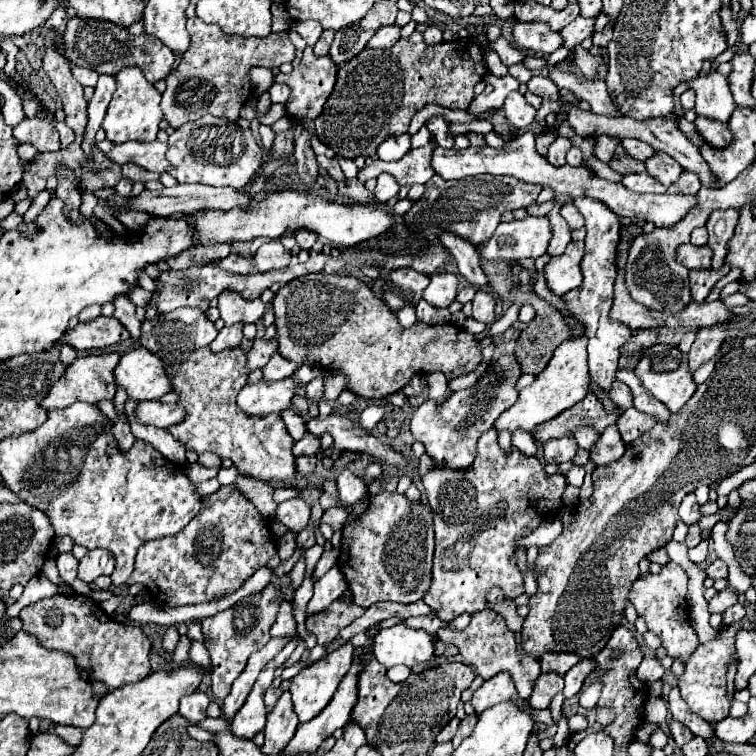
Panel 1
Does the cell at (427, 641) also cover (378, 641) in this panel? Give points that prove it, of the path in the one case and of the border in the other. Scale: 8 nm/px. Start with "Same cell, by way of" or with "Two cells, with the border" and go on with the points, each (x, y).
Same cell, by way of (402, 641)

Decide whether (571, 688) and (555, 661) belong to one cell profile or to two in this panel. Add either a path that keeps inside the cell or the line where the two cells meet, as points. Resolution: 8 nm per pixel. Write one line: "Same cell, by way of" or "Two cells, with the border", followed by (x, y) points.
Two cells, with the border (563, 675), (565, 675), (572, 667), (575, 667), (575, 664), (579, 663), (580, 658)

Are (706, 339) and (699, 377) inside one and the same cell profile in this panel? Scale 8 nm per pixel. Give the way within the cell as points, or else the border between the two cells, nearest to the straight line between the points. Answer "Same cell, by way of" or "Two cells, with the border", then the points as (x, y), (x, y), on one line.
Two cells, with the border (692, 375), (705, 362), (708, 362), (711, 358), (714, 358), (719, 352), (721, 352)

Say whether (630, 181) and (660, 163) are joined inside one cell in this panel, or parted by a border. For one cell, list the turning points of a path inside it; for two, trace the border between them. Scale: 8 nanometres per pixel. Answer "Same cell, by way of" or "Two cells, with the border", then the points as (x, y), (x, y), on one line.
Two cells, with the border (645, 170), (653, 178), (659, 180), (659, 182), (661, 182), (661, 184), (663, 184), (663, 186), (665, 186), (666, 188)

